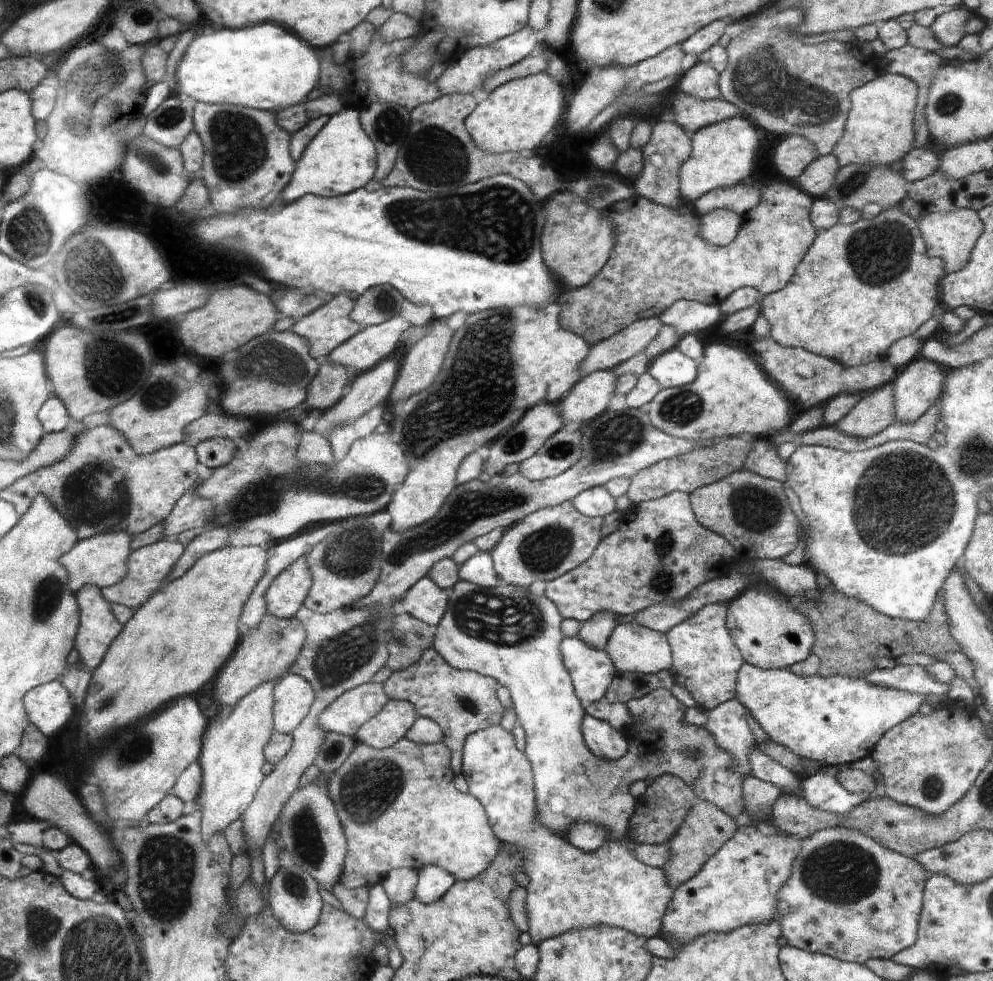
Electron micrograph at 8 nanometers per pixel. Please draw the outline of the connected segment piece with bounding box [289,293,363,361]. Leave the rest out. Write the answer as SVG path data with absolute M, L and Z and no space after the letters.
M348 293L328 297L320 308L297 320L289 330L309 341L309 352L315 360L326 359L334 348L340 347L342 343L352 339L354 335L357 335L363 329L361 324L354 322L352 318L353 308L356 306L357 302L352 300Z

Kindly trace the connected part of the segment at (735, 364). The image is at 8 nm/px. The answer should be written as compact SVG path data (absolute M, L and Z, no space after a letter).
M712 343L704 348L703 359L698 362L698 366L702 366L702 376L698 376L698 382L681 387L661 388L646 407L649 419L662 432L684 440L708 440L736 437L736 434L744 434L744 432L746 434L779 433L780 430L789 428L792 414L786 394L766 376L766 372L746 350Z

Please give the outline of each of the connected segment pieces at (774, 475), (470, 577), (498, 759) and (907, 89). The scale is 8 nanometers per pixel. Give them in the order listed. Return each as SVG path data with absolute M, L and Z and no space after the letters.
M766 437L752 440L752 450L746 457L744 469L754 474L786 484L786 461L779 457L777 446Z
M478 551L478 554L470 556L462 566L459 566L458 576L463 581L482 588L496 588L496 586L502 584L496 570L494 570L491 553L489 552Z
M502 725L473 732L465 740L462 775L468 784L469 793L484 805L490 828L498 840L508 848L514 848L522 858L522 868L529 880L525 888L526 914L530 924L527 932L532 941L539 945L543 940L562 936L572 930L586 930L600 925L622 928L647 939L661 936L662 919L669 910L670 900L674 898L674 888L670 888L666 872L662 868L651 867L638 860L622 842L607 840L600 850L596 850L594 854L586 854L582 849L554 834L550 828L546 828L538 816L533 766L529 757L516 748L514 737Z
M886 73L855 88L850 95L852 113L845 123L845 134L833 148L840 167L856 164L888 166L903 160L914 149L914 115L919 88L912 78Z

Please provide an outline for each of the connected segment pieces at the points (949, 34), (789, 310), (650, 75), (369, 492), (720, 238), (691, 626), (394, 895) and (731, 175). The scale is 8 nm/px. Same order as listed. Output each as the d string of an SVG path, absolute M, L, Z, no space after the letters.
M954 8L950 12L944 12L929 26L934 38L942 46L956 46L966 35L966 21L971 17L971 10Z
M899 206L884 209L871 219L861 216L852 224L836 222L832 228L817 230L816 242L790 282L781 291L762 296L759 311L770 324L770 336L783 347L812 352L846 366L882 358L896 340L916 332L936 310L938 282L946 272L946 262L930 258L920 232L909 213Z
M681 44L666 48L660 55L646 59L636 66L636 81L642 85L658 82L670 76L676 77L682 73L682 58L684 50Z
M286 420L265 425L263 430L248 439L247 451L240 452L231 465L213 470L210 478L196 486L200 496L218 502L218 520L212 525L234 526L240 528L241 532L262 530L274 541L281 541L300 533L304 526L314 522L342 520L356 514L368 516L386 509L386 504L393 499L396 484L400 486L400 482L404 482L409 475L410 466L405 453L400 452L396 444L376 438L376 433L353 442L348 454L340 462L334 461L330 466L302 466L294 460L294 444L300 442L300 431Z
M716 208L708 214L697 216L702 240L714 246L726 246L736 238L740 230L741 217L726 208Z
M709 604L665 632L672 646L673 666L668 670L671 678L686 688L702 709L712 710L734 698L738 670L745 663L738 658L738 652L732 645L728 614L727 604Z
M412 866L392 868L382 882L384 890L393 906L406 904L414 898L415 886L418 880L416 868Z
M734 114L722 122L700 128L692 134L690 158L680 167L680 192L683 202L693 204L706 192L740 184L752 170L752 158L758 148L758 136L748 117Z

